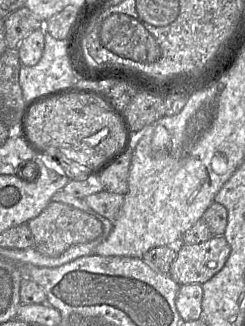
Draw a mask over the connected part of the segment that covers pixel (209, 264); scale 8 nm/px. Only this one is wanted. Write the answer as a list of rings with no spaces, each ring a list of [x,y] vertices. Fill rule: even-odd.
[[[222,235],[197,244],[180,243],[169,274],[180,286],[203,284],[222,269],[229,254],[229,243]]]

